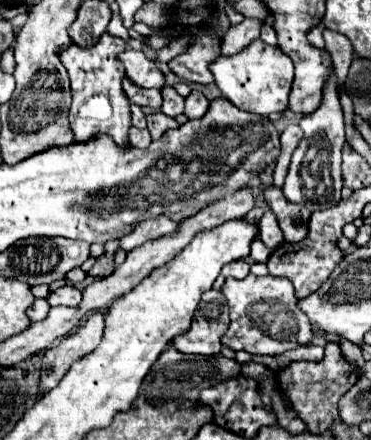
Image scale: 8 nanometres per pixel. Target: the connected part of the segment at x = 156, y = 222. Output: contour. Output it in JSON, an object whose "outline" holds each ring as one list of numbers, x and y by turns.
{"outline":[[157,217,157,219,147,219,143,223,139,223,139,227,135,227,135,231,131,231,131,235,123,235,123,239,119,239,121,249,123,251,131,251,151,239,159,239,163,235,171,235,171,231,175,231,175,223,167,217]]}

